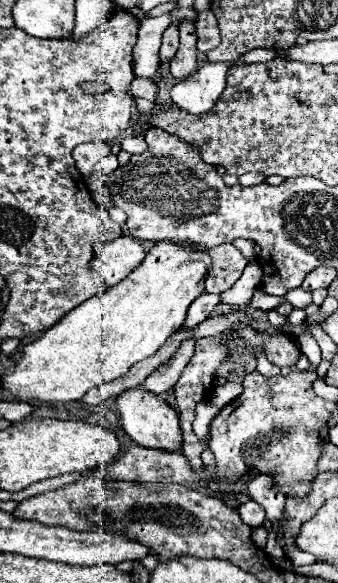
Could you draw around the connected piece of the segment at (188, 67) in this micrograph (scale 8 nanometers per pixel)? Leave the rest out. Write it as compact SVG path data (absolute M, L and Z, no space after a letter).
M196 20L180 22L180 48L170 62L170 74L178 80L184 80L196 70Z

